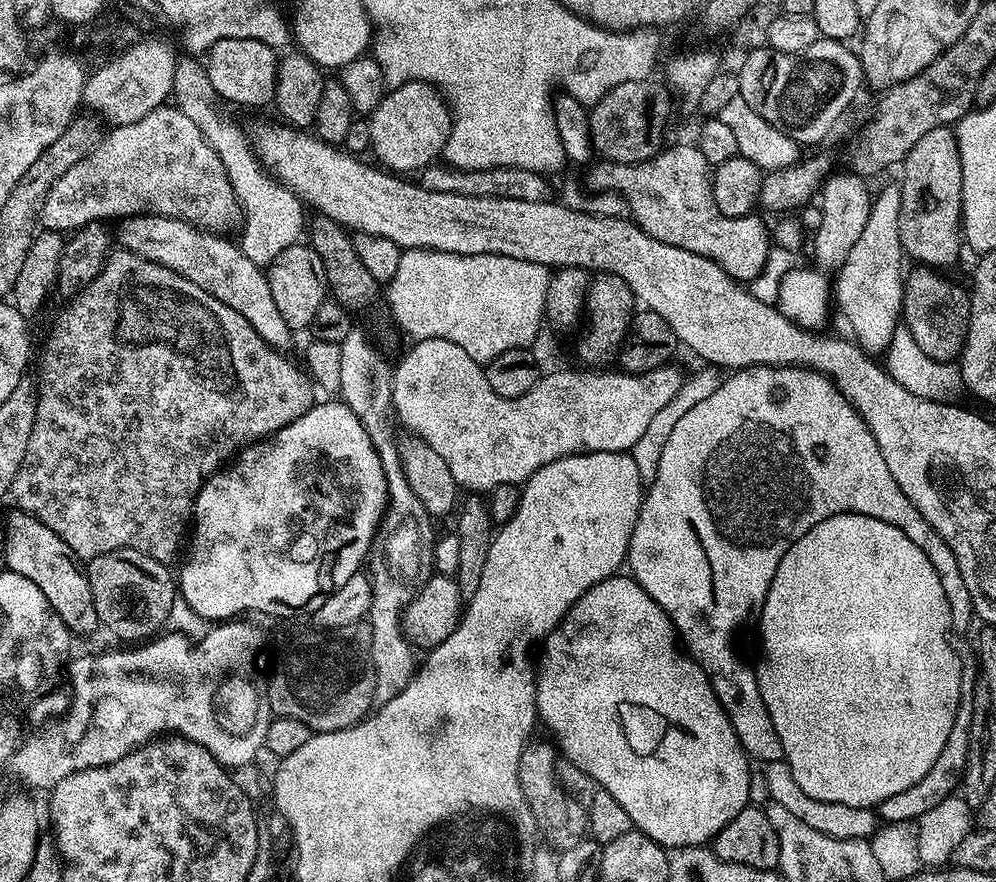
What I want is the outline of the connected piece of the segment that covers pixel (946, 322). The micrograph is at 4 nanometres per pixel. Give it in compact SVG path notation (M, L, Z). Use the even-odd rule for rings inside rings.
M916 266L907 273L904 286L903 321L914 334L918 346L930 358L952 362L964 351L964 337L968 334L970 296L960 284L947 280L947 275L927 266Z

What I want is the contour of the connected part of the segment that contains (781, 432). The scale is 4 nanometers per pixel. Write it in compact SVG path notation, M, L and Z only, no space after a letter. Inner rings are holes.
M754 366L753 368L742 368L733 371L731 374L725 375L720 381L718 390L714 390L714 394L710 394L710 398L705 398L704 401L698 402L698 406L693 406L689 412L684 415L677 424L674 425L674 430L670 433L670 438L666 438L666 446L662 446L662 462L658 462L658 474L653 484L647 485L646 491L643 493L640 502L640 513L634 522L634 534L630 538L630 546L628 547L628 559L626 561L627 571L630 573L632 579L637 580L641 586L646 590L646 594L650 594L650 598L654 598L654 602L658 602L658 606L662 606L662 610L672 619L672 626L676 629L679 639L682 641L683 647L686 649L689 656L699 664L700 668L708 676L708 681L712 684L714 694L718 698L718 702L726 710L726 714L730 718L730 722L734 726L734 734L738 734L740 745L744 747L745 752L753 761L760 760L759 762L767 762L770 760L783 760L784 751L782 750L782 742L778 738L778 730L774 730L774 722L770 722L770 714L766 710L766 702L762 702L762 694L758 690L758 682L756 681L756 669L751 663L748 664L742 657L736 653L736 631L743 626L748 620L748 615L755 613L763 604L766 594L770 590L770 582L774 578L774 570L778 570L778 562L782 562L782 554L786 554L786 550L790 550L790 546L794 542L798 542L798 538L802 538L802 534L806 534L818 522L822 522L831 516L837 516L843 512L857 512L863 516L870 518L878 518L882 522L886 522L890 526L898 526L898 530L902 530L906 534L906 538L910 538L910 542L914 542L914 546L918 546L926 554L926 558L930 558L930 562L934 566L934 570L948 570L948 568L958 568L955 554L950 550L950 546L946 546L943 538L936 533L930 526L930 522L926 522L926 518L922 518L922 514L914 506L914 502L910 502L910 498L906 498L906 494L902 494L902 486L898 486L898 482L894 482L894 474L890 474L890 466L886 466L886 458L882 456L882 450L876 438L864 419L860 417L854 410L854 406L847 400L836 387L835 383L829 377L824 376L820 372L814 372L810 368L771 368L770 366Z

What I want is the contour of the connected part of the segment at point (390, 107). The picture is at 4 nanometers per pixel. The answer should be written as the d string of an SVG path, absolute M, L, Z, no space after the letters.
M415 80L393 87L367 117L367 122L370 126L371 155L376 155L381 160L379 163L392 174L416 174L443 157L444 147L452 133L452 110L437 89L426 82Z

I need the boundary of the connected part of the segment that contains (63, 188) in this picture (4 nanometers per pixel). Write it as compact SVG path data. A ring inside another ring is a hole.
M178 106L155 108L146 114L146 118L138 118L138 122L117 124L105 131L98 146L90 150L90 154L86 154L78 166L66 170L66 174L54 182L46 194L44 205L40 207L39 223L49 232L68 234L86 224L109 222L115 216L131 218L139 214L173 216L185 220L187 224L221 234L231 233L231 228L235 229L241 223L241 202L231 186L226 166L211 149L202 132Z

